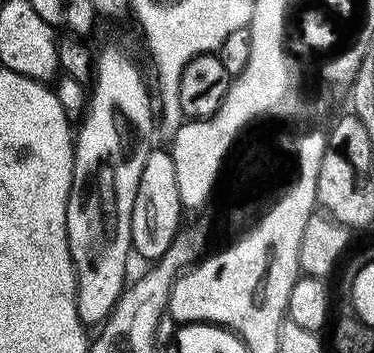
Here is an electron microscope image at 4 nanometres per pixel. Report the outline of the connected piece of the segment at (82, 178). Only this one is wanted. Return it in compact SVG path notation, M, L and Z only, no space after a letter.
M109 44L95 60L95 79L88 93L88 107L75 128L73 146L73 181L67 198L67 242L77 275L77 309L82 324L100 326L113 312L121 293L127 287L125 271L131 257L131 214L135 206L135 194L139 190L139 174L143 174L143 162L154 147L155 108L149 105L151 88L145 85L135 61L125 48Z

